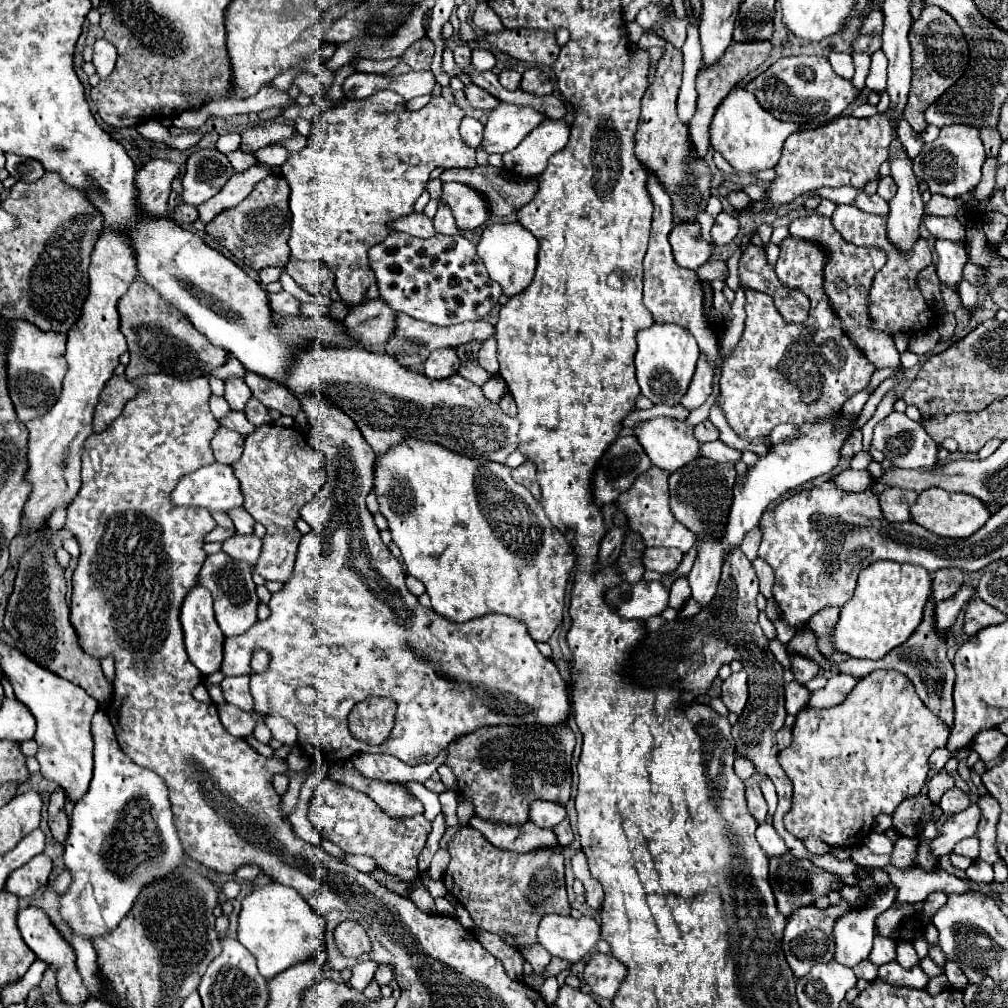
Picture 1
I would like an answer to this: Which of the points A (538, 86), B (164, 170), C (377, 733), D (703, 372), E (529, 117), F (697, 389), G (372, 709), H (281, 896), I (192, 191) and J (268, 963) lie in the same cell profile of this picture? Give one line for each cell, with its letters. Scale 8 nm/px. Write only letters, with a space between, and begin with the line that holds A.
A
B
C G
D F
E
H J
I

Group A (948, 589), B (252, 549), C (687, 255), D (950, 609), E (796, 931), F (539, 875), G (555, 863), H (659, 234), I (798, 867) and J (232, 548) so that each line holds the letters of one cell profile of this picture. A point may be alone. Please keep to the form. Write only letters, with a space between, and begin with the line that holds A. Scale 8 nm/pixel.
A
B J
C
D
E
F G
H
I

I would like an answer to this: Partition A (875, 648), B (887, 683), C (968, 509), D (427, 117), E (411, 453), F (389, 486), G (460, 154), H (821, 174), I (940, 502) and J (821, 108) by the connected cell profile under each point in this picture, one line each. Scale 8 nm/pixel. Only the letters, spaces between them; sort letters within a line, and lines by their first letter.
A
B
C I
D G
E F
H
J

